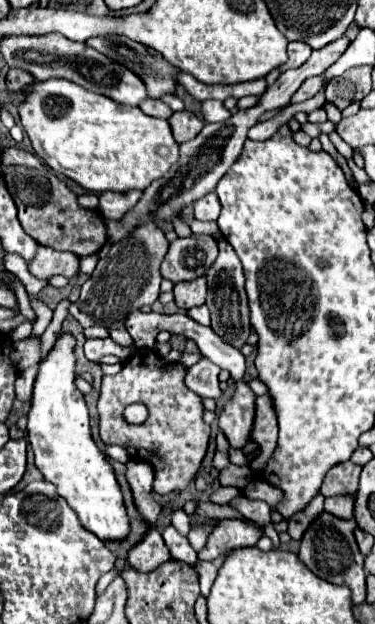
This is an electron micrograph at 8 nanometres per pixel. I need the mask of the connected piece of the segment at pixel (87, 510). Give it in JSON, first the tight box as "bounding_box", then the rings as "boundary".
{"bounding_box":[27,334,129,542],"boundary":[[[59,334],[53,350],[39,364],[29,410],[27,438],[35,452],[35,466],[47,482],[55,484],[57,492],[75,510],[81,526],[103,542],[121,542],[129,534],[129,516],[115,472],[91,438],[89,412],[83,394],[75,388],[73,346],[75,338],[71,334]]]}

